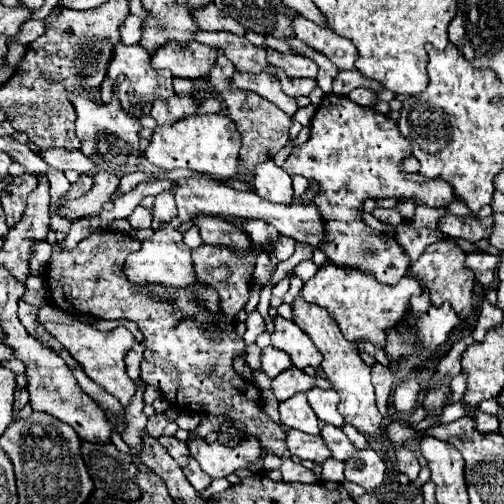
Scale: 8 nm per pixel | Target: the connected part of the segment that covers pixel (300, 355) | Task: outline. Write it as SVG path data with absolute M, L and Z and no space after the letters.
M276 316L272 346L286 352L296 368L320 368L322 354L316 350L314 342L304 334L304 330L300 330L292 320Z

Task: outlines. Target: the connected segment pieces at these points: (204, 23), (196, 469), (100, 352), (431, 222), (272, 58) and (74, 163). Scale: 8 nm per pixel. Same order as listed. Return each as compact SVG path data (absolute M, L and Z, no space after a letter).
M210 4L203 9L197 10L193 14L193 18L196 18L198 26L206 32L220 32L220 30L226 30L226 32L232 32L232 34L238 34L238 36L244 36L246 30L242 24L234 22L228 14L220 14L220 10Z
M190 458L190 464L184 468L184 474L186 474L188 482L196 488L196 492L206 490L212 482L212 478L208 478L208 474L204 474L204 470L200 470L200 466L196 466L194 458Z
M42 306L38 312L38 320L40 324L52 334L56 336L58 342L62 342L62 346L66 346L66 350L72 354L72 358L84 368L84 372L98 384L102 386L108 394L112 394L114 398L120 400L122 406L128 406L134 392L136 392L136 384L132 382L132 378L126 374L126 364L124 364L124 354L128 350L132 350L134 346L134 336L118 326L110 332L100 332L96 328L92 328L90 324L84 324L80 320L76 320L74 316L70 316L68 312L56 308L56 306Z
M416 206L412 228L438 228L438 220L446 214L444 208L430 208L430 206Z
M268 48L268 62L276 68L282 68L288 78L316 78L318 66L304 56L296 54L280 54Z
M54 148L54 150L44 150L42 154L40 154L40 158L48 164L48 166L52 166L52 168L56 168L56 170L76 170L76 172L80 172L80 174L92 174L92 172L96 172L98 168L96 168L96 164L88 158L88 156L84 156L80 150L64 150L64 148Z

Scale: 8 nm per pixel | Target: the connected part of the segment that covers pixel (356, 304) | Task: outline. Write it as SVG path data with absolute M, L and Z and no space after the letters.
M326 264L326 266L318 268L318 274L312 280L308 280L304 284L304 288L300 290L300 294L306 302L318 304L328 310L328 314L336 320L344 338L348 338L348 342L356 344L358 350L366 342L384 350L386 332L396 328L398 322L404 320L410 298L420 292L422 292L420 284L410 276L404 276L396 286L386 286L386 284L380 284L370 274L364 274L360 270L344 270L334 264Z

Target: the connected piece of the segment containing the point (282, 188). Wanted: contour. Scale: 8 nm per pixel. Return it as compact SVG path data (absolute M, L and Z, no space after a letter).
M264 162L256 166L254 170L254 192L260 198L266 198L268 202L286 204L290 206L294 202L294 190L292 190L292 178L278 168L274 162Z

